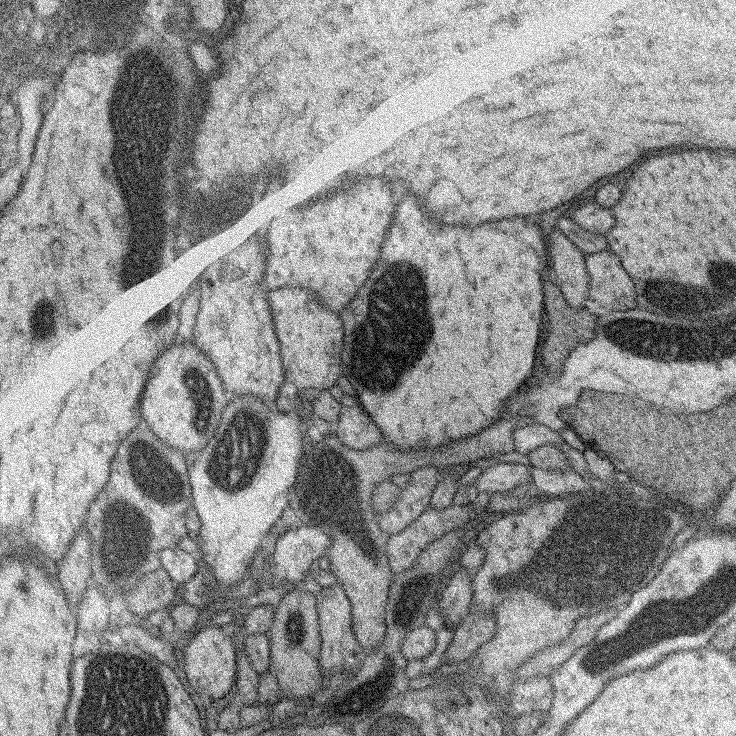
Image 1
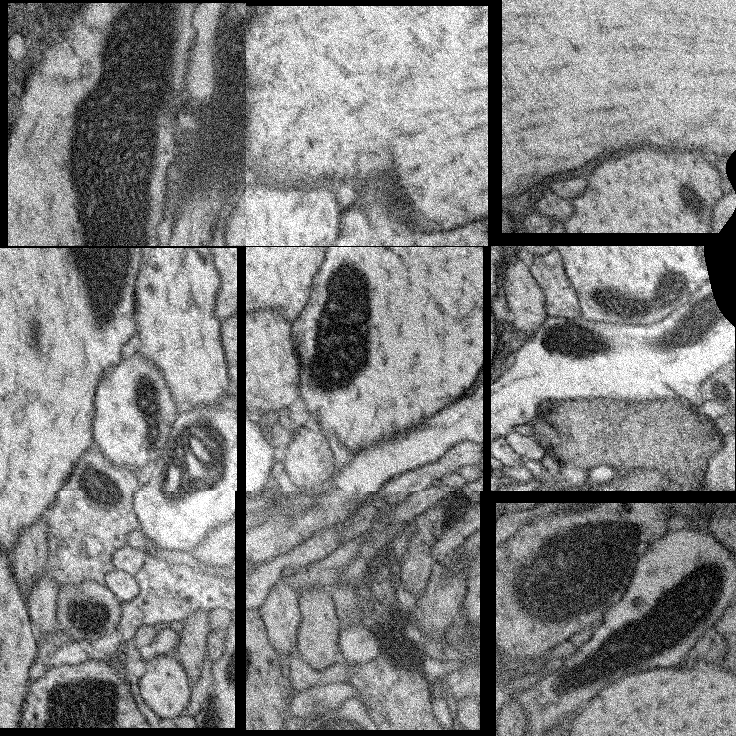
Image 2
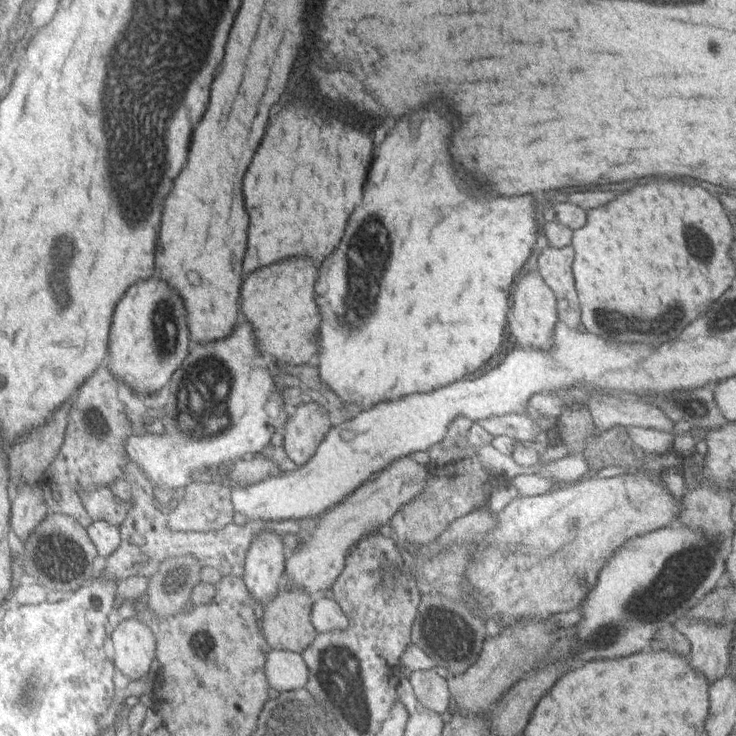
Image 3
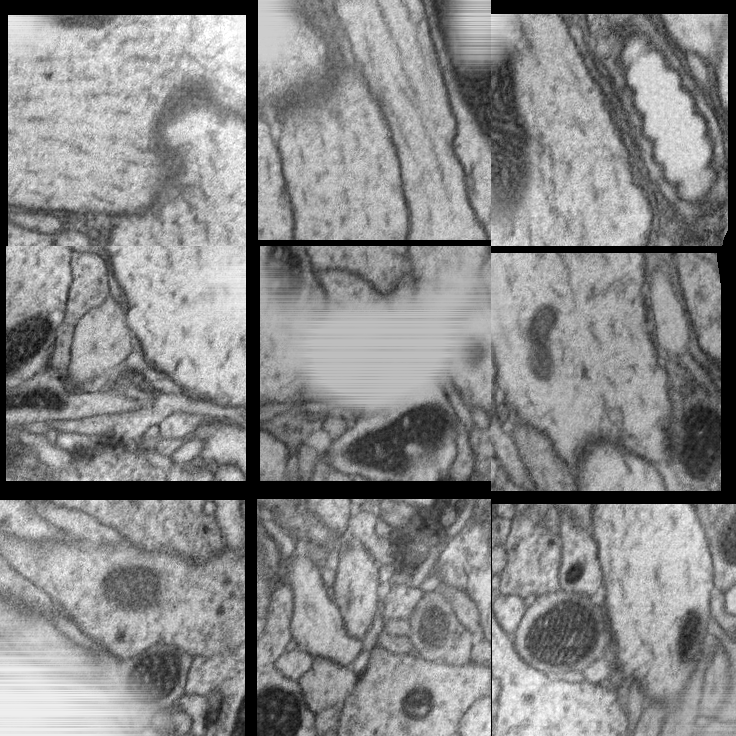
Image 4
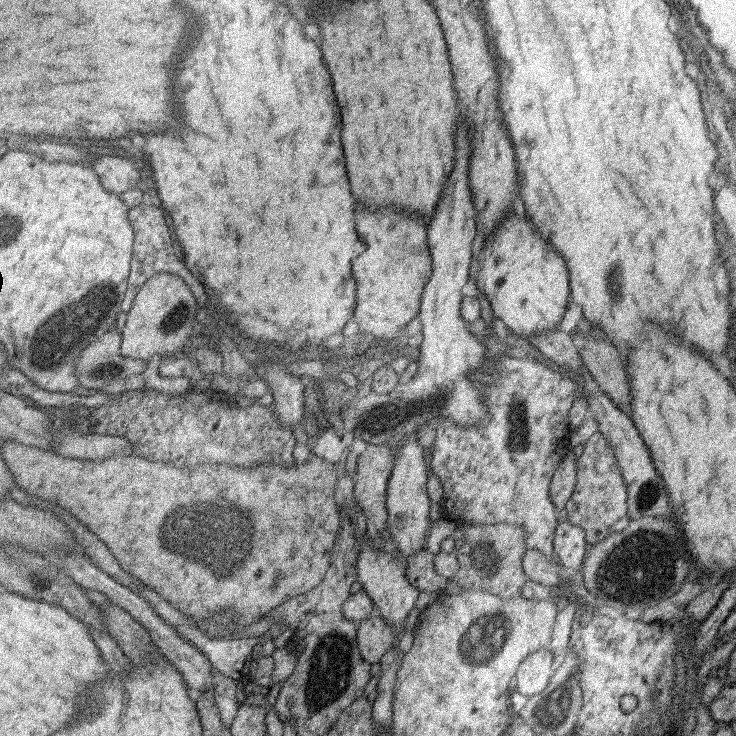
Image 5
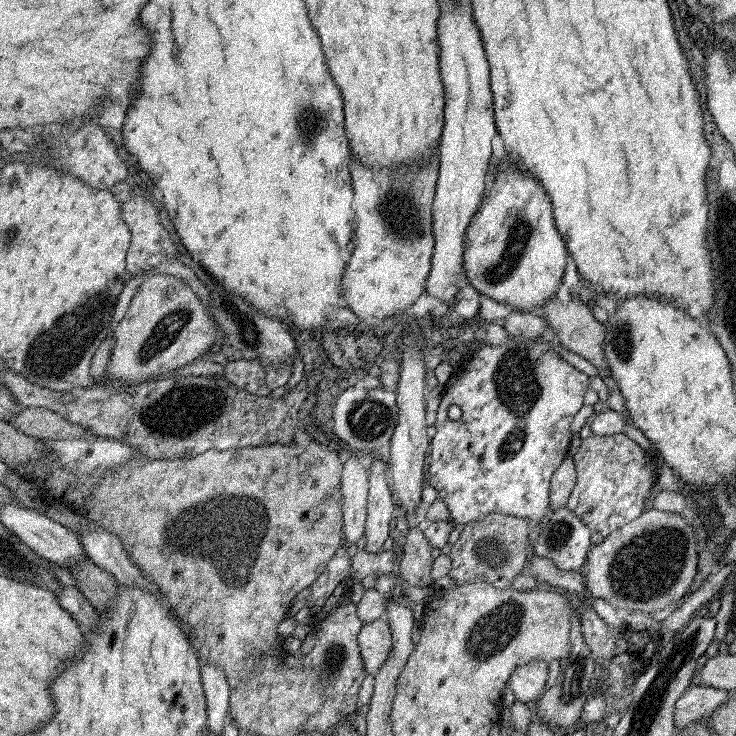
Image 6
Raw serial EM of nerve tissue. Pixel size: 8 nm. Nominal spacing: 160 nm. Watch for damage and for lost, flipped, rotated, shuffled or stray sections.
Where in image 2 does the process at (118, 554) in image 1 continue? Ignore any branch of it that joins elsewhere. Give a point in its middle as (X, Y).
(87, 524)

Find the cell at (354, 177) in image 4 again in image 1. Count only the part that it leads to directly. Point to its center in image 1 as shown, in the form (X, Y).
(328, 247)

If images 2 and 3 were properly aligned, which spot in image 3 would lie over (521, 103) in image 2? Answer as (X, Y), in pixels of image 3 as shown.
(542, 113)

